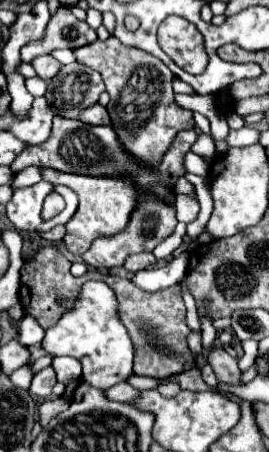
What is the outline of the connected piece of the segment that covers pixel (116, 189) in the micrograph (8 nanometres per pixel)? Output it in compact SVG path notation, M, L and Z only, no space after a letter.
M41 168L43 180L53 182L53 184L63 184L71 188L79 196L79 210L75 216L65 224L67 234L63 238L67 250L73 256L81 256L95 238L101 236L113 236L125 228L129 220L129 212L137 206L137 188L129 184L129 180L123 178L93 178L93 176L69 176L69 174L57 174L51 168Z

